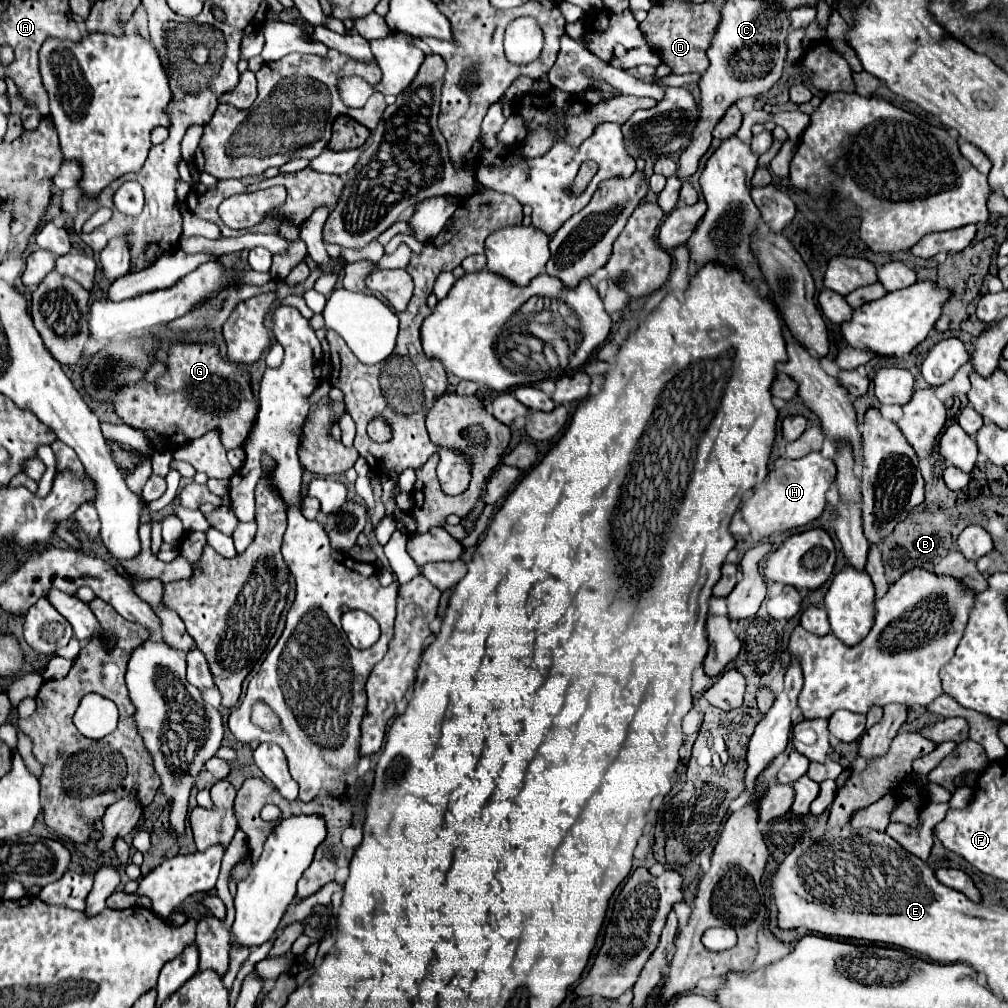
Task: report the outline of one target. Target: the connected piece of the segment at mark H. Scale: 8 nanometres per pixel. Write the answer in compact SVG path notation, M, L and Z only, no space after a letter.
M818 452L806 454L804 458L776 458L774 468L770 470L762 488L756 488L754 494L742 502L742 518L752 532L768 538L774 532L794 530L816 520L826 504L826 492L836 480L836 466L832 460L822 458Z

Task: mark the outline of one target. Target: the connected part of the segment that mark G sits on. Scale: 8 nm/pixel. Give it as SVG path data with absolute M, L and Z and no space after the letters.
M172 344L166 374L156 384L142 380L120 388L114 408L126 424L148 432L156 450L174 450L214 428L220 430L222 444L232 450L248 438L256 420L258 402L252 396L248 374L238 364L222 360L216 346Z

